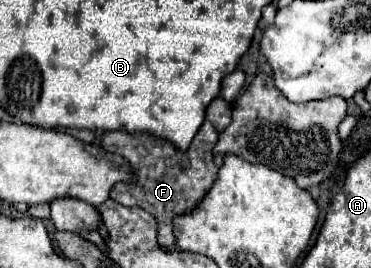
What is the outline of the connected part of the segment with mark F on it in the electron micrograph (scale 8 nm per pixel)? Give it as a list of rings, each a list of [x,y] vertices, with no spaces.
[[[205,120],[199,132],[195,134],[189,152],[179,152],[167,140],[155,138],[153,134],[129,134],[125,130],[113,130],[103,134],[103,148],[129,160],[133,172],[137,174],[135,184],[117,184],[111,198],[123,206],[139,206],[145,212],[153,214],[159,224],[157,240],[161,246],[169,248],[177,244],[173,234],[173,218],[195,210],[195,204],[201,204],[203,196],[211,190],[213,182],[217,180],[217,166],[213,162],[211,152],[217,142],[217,136],[219,134],[213,124]]]

